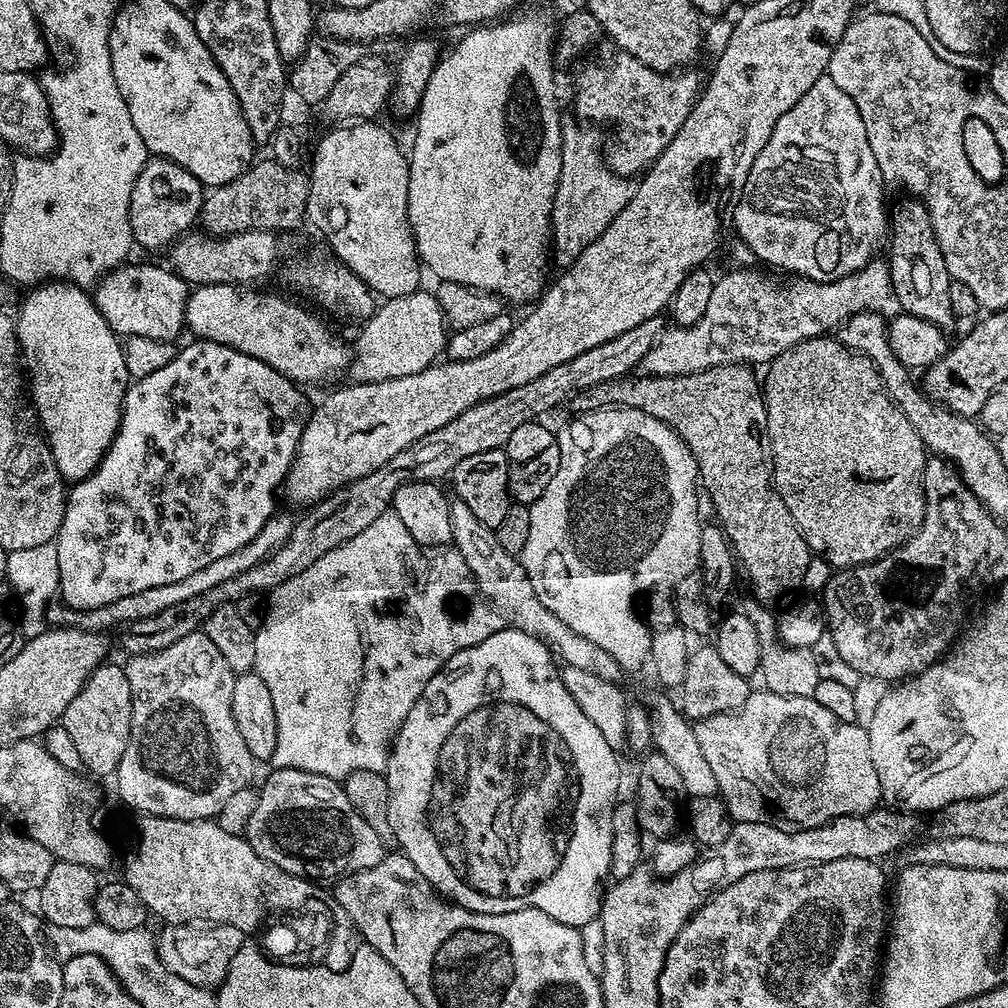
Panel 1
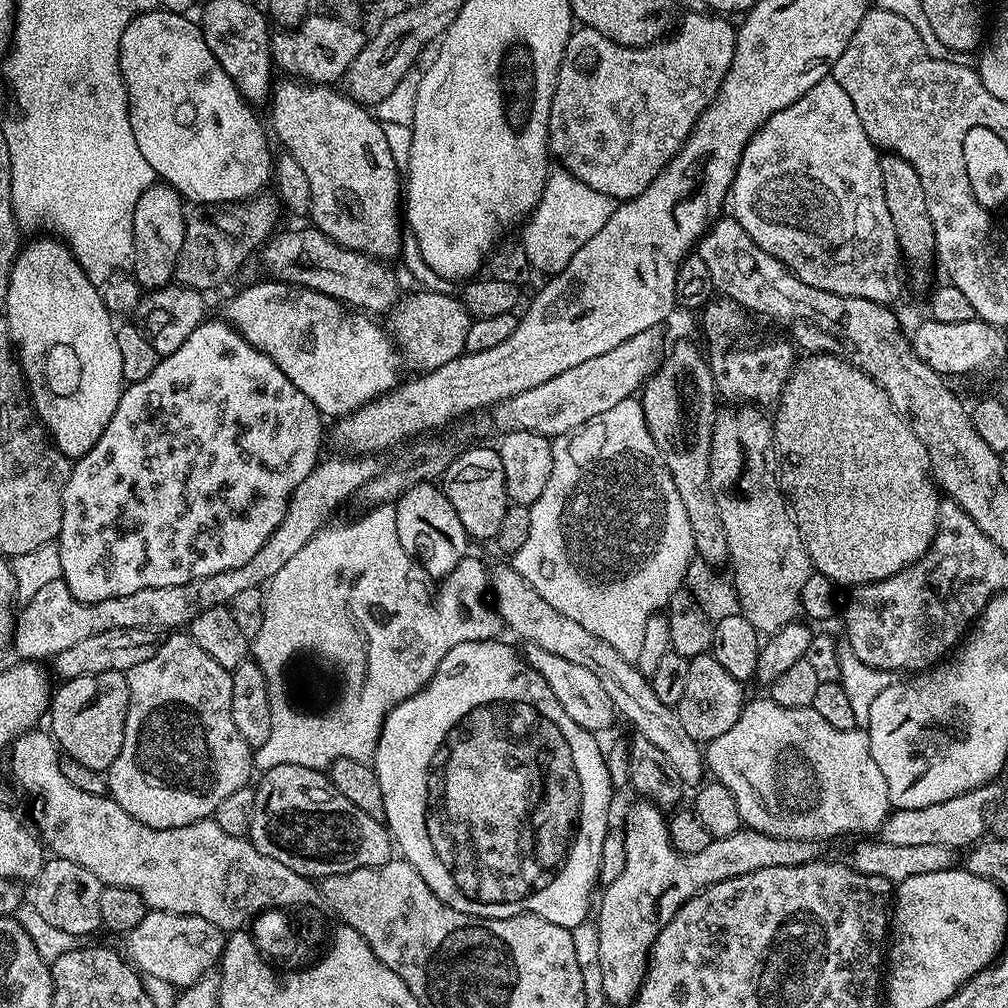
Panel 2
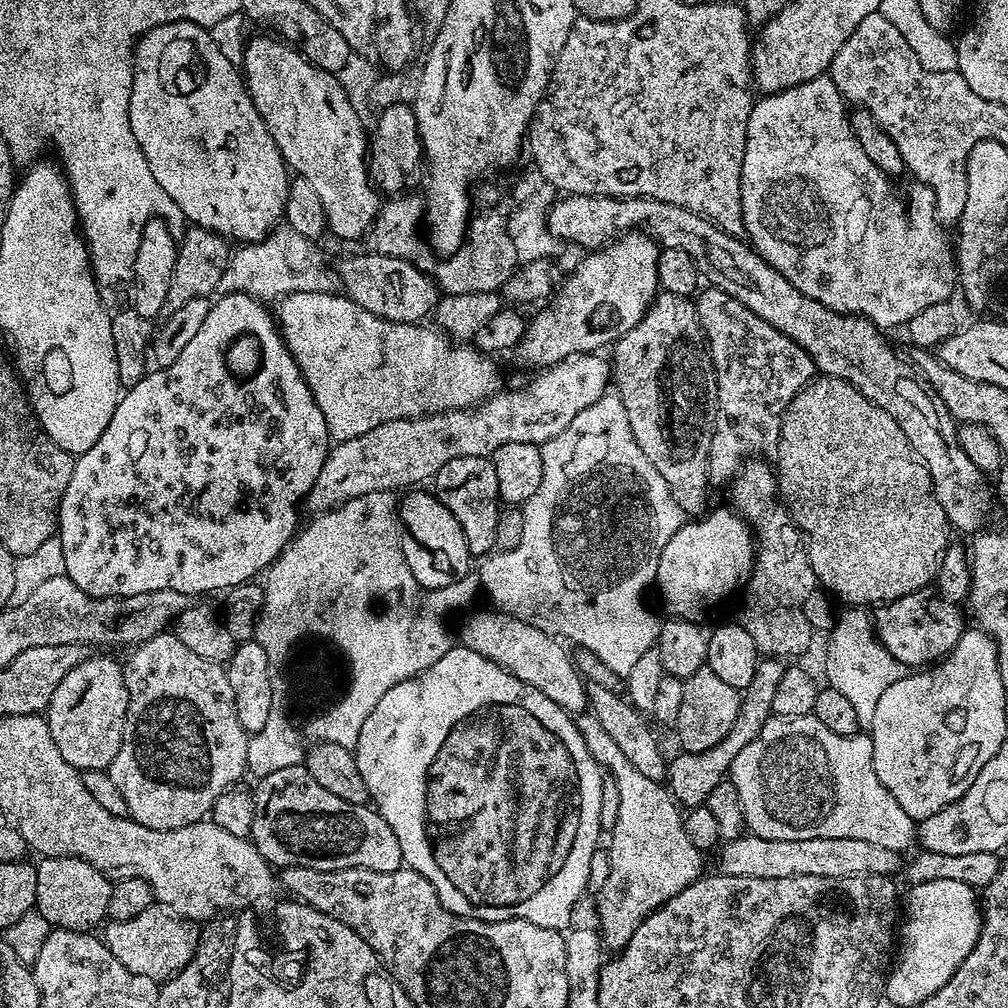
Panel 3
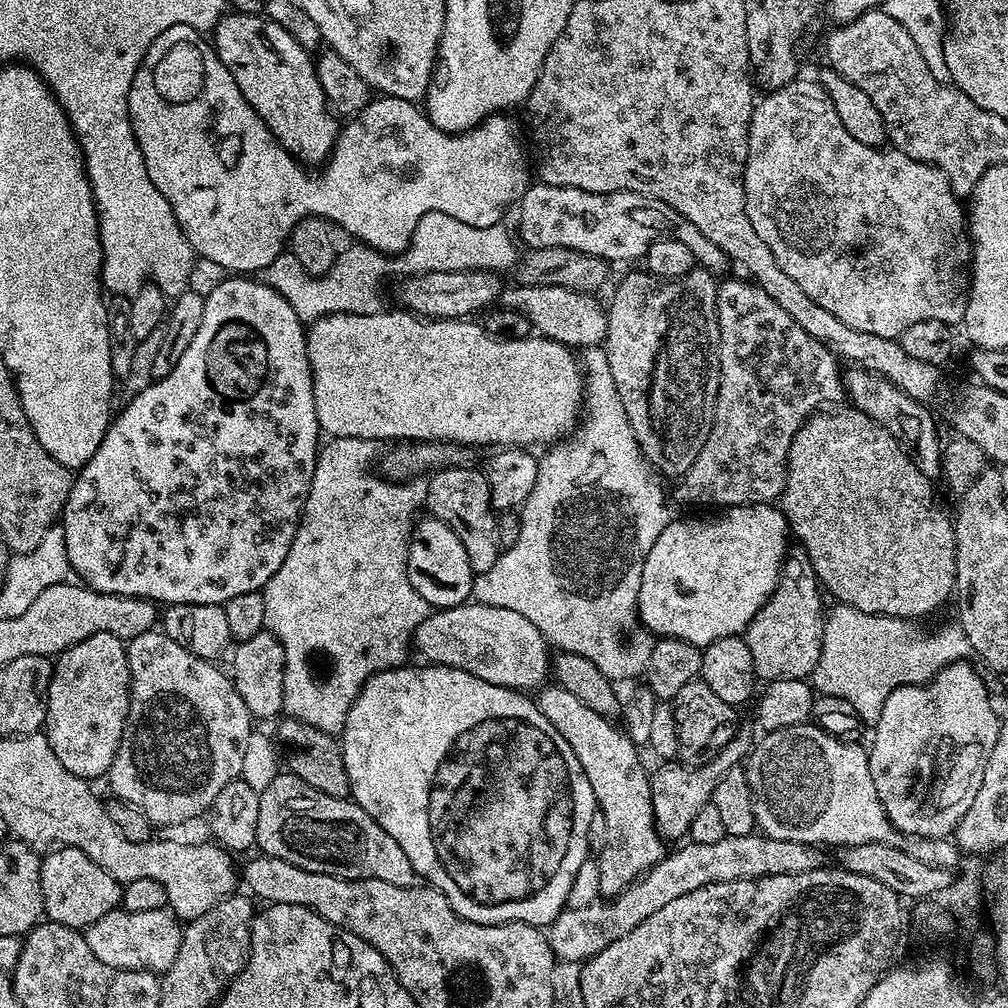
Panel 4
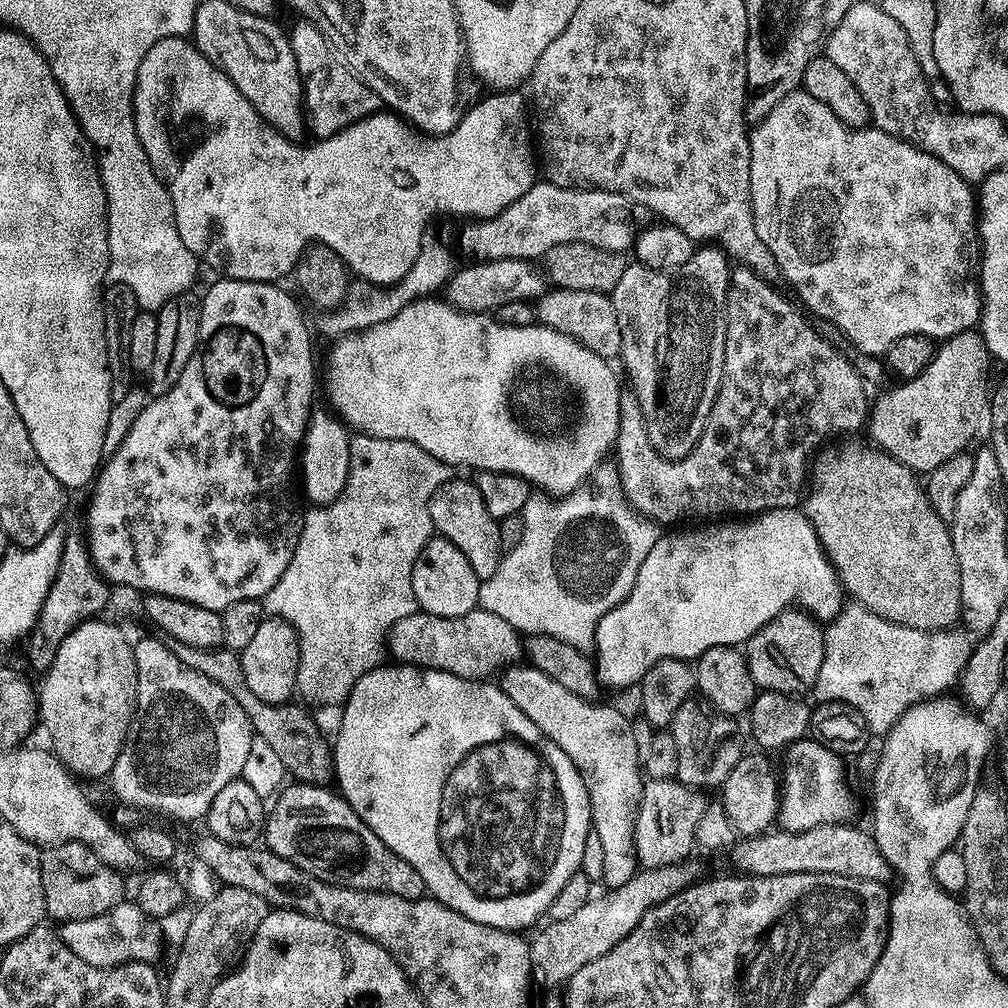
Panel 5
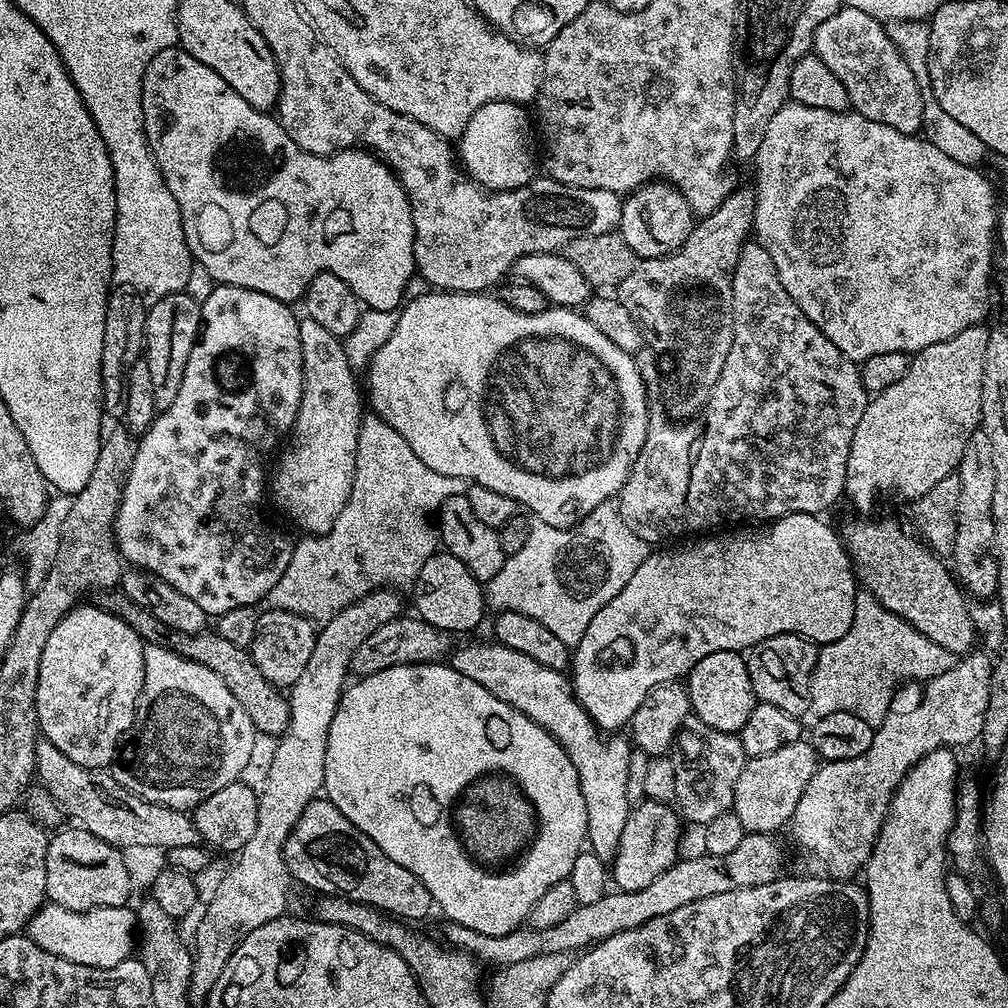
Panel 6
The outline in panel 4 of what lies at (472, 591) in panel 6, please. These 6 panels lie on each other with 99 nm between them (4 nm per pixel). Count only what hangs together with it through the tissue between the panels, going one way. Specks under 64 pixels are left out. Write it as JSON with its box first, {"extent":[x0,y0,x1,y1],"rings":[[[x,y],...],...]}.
{"extent":[408,519,474,609],"rings":[[[417,519],[412,529],[412,540],[408,544],[408,577],[414,590],[418,590],[433,609],[456,608],[472,596],[474,573],[470,558],[466,558],[466,546],[462,546],[458,534],[454,534],[446,522],[427,519]]]}

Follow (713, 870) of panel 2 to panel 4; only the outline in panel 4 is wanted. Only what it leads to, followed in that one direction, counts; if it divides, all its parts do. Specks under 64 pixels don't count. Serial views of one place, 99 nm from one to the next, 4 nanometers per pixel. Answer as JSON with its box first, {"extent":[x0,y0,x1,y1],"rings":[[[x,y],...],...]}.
{"extent":[535,686,666,898],"rings":[[[544,686],[539,689],[538,695],[535,697],[536,705],[540,707],[544,717],[555,726],[558,734],[562,734],[562,738],[566,738],[566,742],[570,742],[570,750],[574,750],[574,754],[590,782],[590,790],[594,790],[597,809],[605,815],[607,841],[605,848],[598,854],[602,874],[600,895],[604,898],[615,898],[621,892],[625,892],[628,886],[640,879],[644,873],[649,872],[666,855],[666,844],[660,833],[656,831],[652,813],[652,781],[649,773],[647,771],[644,773],[644,764],[640,761],[639,754],[636,753],[639,752],[637,745],[633,744],[623,727],[616,725],[615,728],[612,725],[615,723],[609,717],[590,710],[590,706],[584,705],[583,702],[578,702],[578,698],[574,698],[574,694],[570,694],[570,690],[559,686],[548,687]]]}

